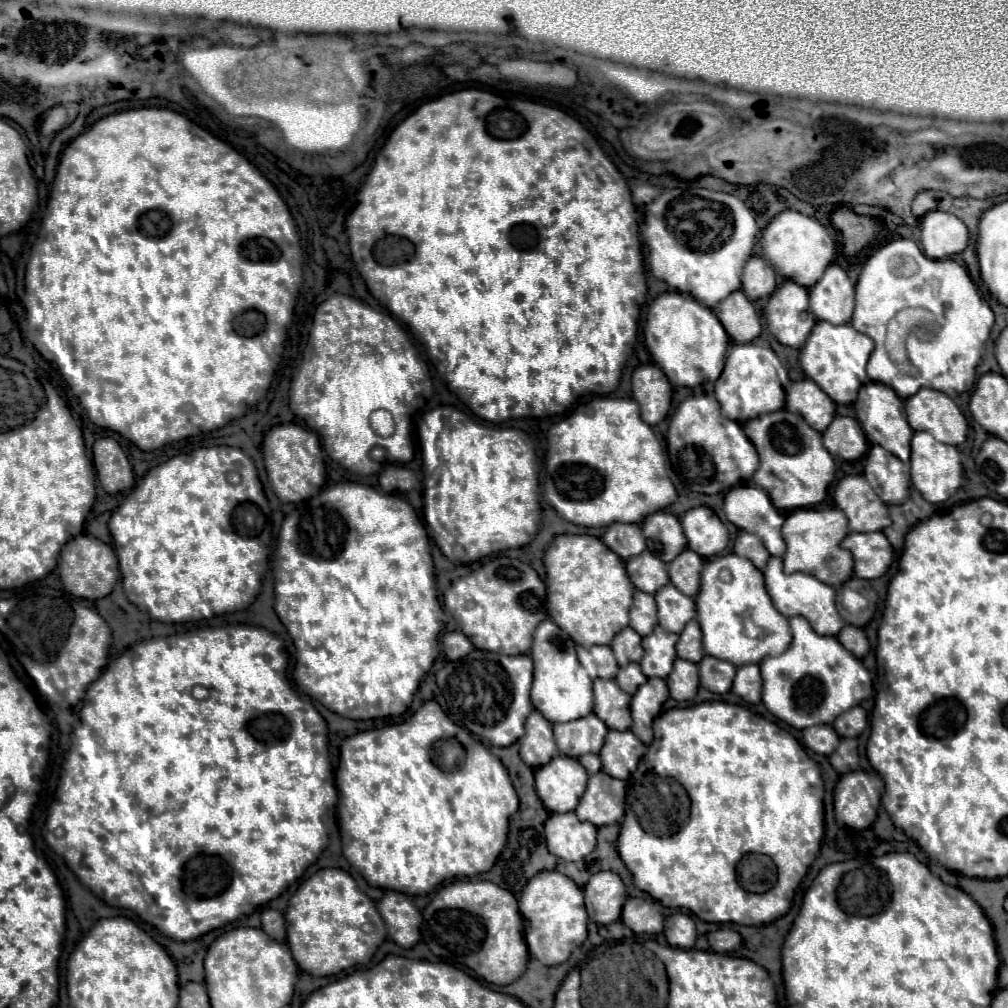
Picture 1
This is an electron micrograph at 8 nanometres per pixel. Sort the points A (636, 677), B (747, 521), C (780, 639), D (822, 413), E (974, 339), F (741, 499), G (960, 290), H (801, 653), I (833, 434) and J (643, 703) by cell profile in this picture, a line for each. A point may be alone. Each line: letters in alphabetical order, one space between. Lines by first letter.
A
B F
C
D
E G
H
I
J

